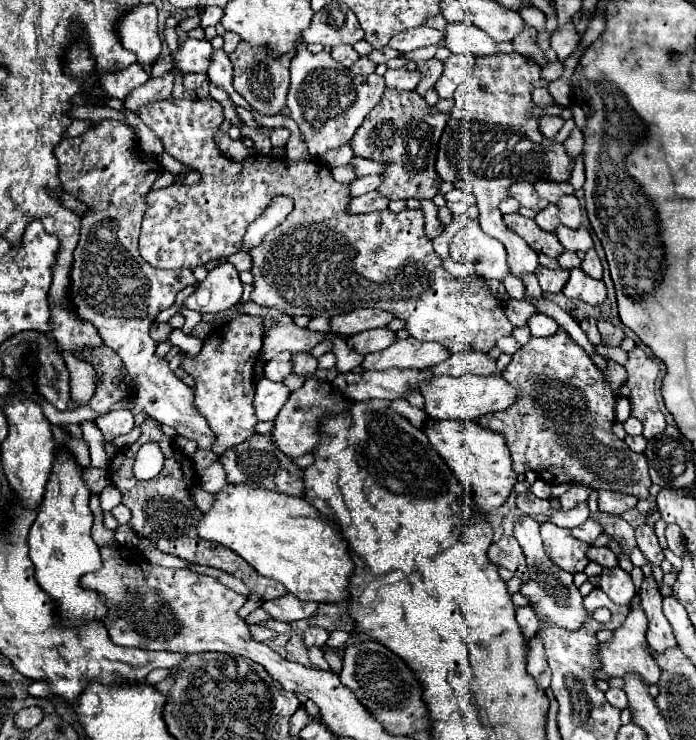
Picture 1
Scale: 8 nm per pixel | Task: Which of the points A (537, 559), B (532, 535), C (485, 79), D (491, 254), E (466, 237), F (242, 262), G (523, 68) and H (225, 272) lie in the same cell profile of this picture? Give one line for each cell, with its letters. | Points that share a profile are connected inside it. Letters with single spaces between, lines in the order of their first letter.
A B
C G
D E
F
H

